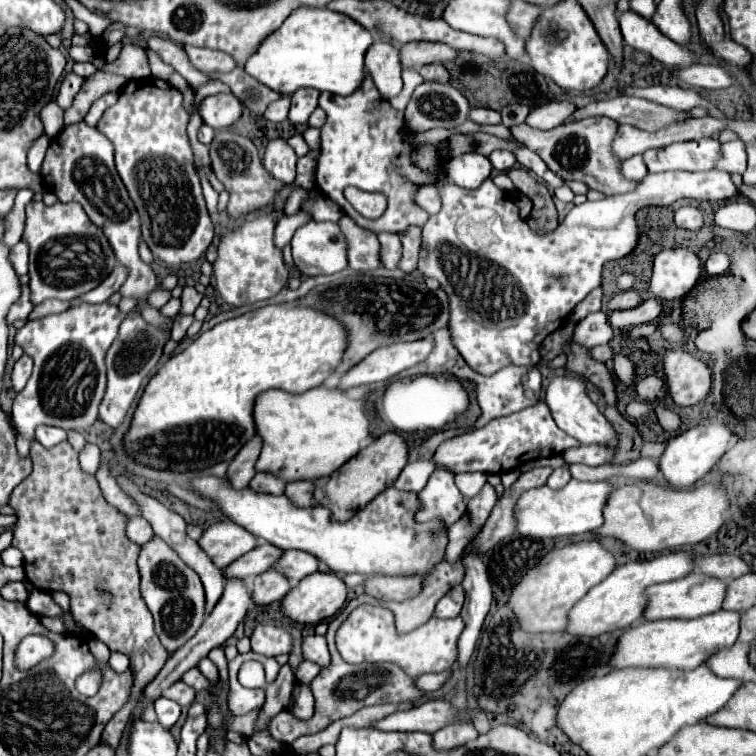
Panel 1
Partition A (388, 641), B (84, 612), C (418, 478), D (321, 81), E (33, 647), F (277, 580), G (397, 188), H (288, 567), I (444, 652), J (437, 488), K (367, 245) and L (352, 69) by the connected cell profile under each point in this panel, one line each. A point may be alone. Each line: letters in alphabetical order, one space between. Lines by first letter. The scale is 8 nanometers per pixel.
A I
B
C
D L
E
F
G
H
J
K

